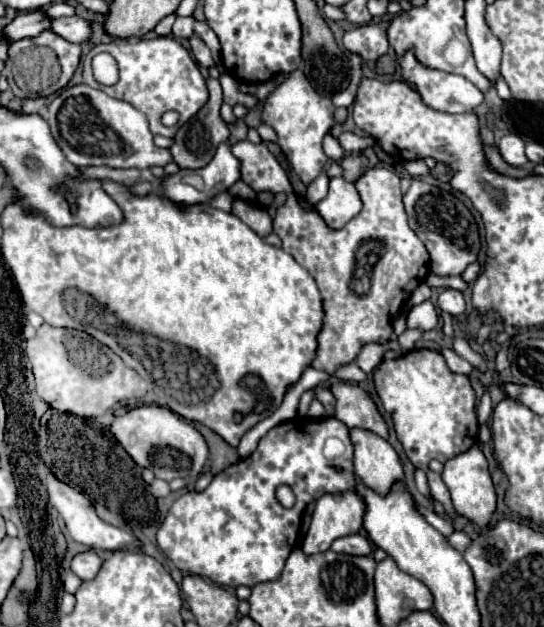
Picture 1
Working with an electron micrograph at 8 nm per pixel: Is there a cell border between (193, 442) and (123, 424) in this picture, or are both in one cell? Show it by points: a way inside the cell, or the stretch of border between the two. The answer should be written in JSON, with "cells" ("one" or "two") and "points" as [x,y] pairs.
{"cells":"one","points":[[159,425]]}

